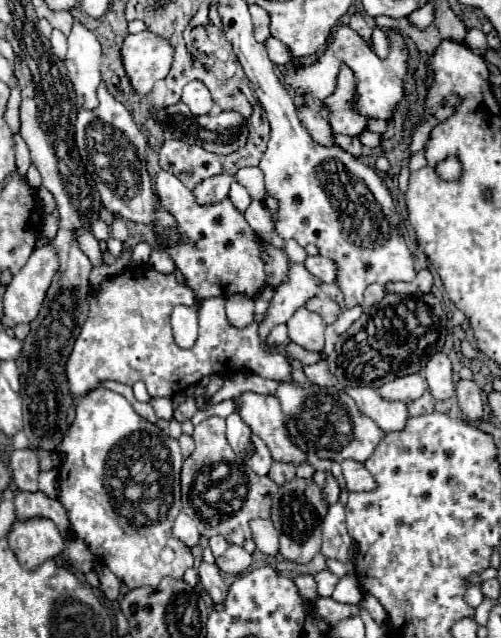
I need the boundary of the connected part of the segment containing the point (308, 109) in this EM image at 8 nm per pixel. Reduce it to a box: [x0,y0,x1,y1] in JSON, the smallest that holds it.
[298,105,334,147]

